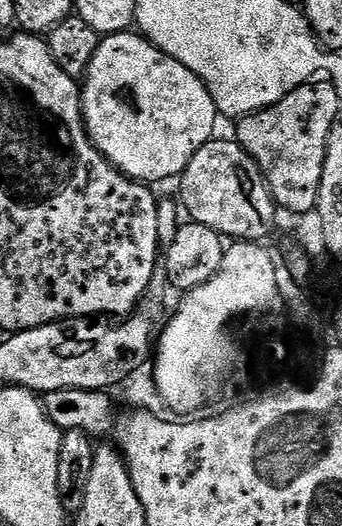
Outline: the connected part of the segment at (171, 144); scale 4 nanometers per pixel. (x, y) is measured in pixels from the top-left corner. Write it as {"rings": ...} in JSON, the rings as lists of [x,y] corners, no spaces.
{"rings":[[[127,30],[112,32],[99,39],[98,49],[92,54],[92,62],[84,77],[82,119],[86,121],[90,141],[108,163],[133,180],[155,186],[161,180],[181,177],[188,162],[192,162],[192,154],[215,139],[214,123],[219,123],[220,117],[212,94],[204,82],[188,70],[188,66],[161,52],[137,31]]]}

